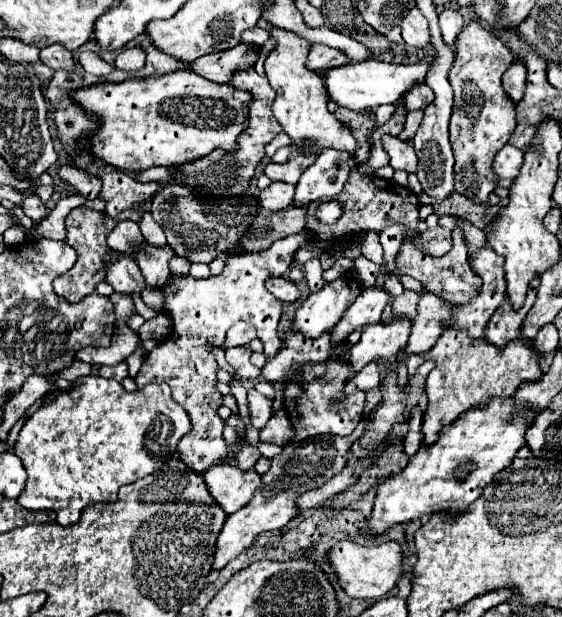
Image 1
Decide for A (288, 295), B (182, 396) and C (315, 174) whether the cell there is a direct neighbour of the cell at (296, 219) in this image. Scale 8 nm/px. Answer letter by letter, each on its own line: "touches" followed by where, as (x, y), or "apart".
A: apart
B: touches (271, 243)
C: touches (300, 205)

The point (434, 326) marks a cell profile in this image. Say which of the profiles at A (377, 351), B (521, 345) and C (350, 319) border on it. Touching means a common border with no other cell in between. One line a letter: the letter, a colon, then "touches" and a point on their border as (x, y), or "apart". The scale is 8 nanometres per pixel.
A: touches (408, 336)
B: touches (435, 343)
C: apart

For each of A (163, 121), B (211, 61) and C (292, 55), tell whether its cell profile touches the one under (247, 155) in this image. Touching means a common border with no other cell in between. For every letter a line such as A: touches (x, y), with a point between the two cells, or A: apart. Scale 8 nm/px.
A: touches (237, 137)
B: touches (240, 71)
C: touches (272, 103)

